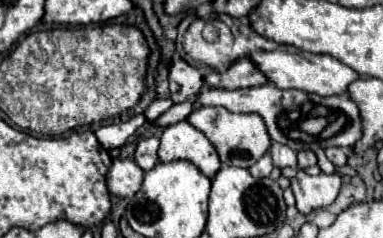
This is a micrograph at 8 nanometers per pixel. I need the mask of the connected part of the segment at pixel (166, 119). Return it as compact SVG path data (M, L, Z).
M184 101L184 103L172 105L172 107L170 107L166 113L162 113L162 115L158 117L160 127L166 127L166 125L172 125L172 123L178 123L178 121L186 119L186 117L190 115L192 107L194 107L194 103L192 103L192 101Z

